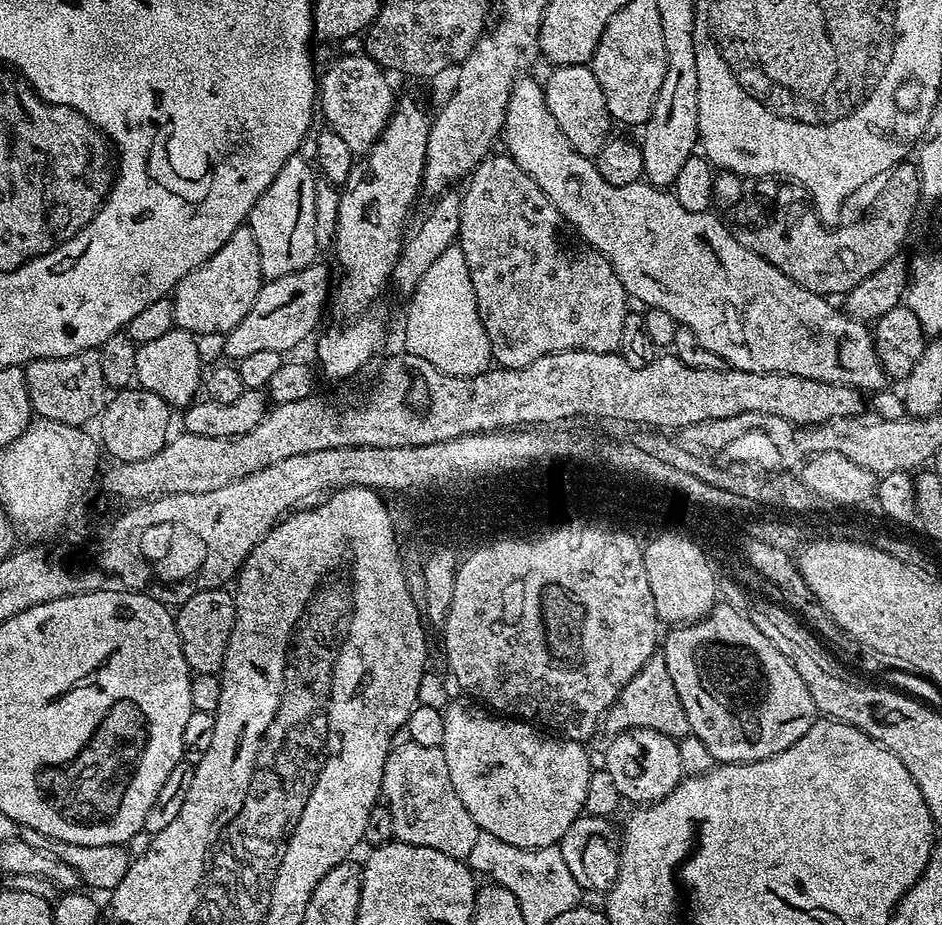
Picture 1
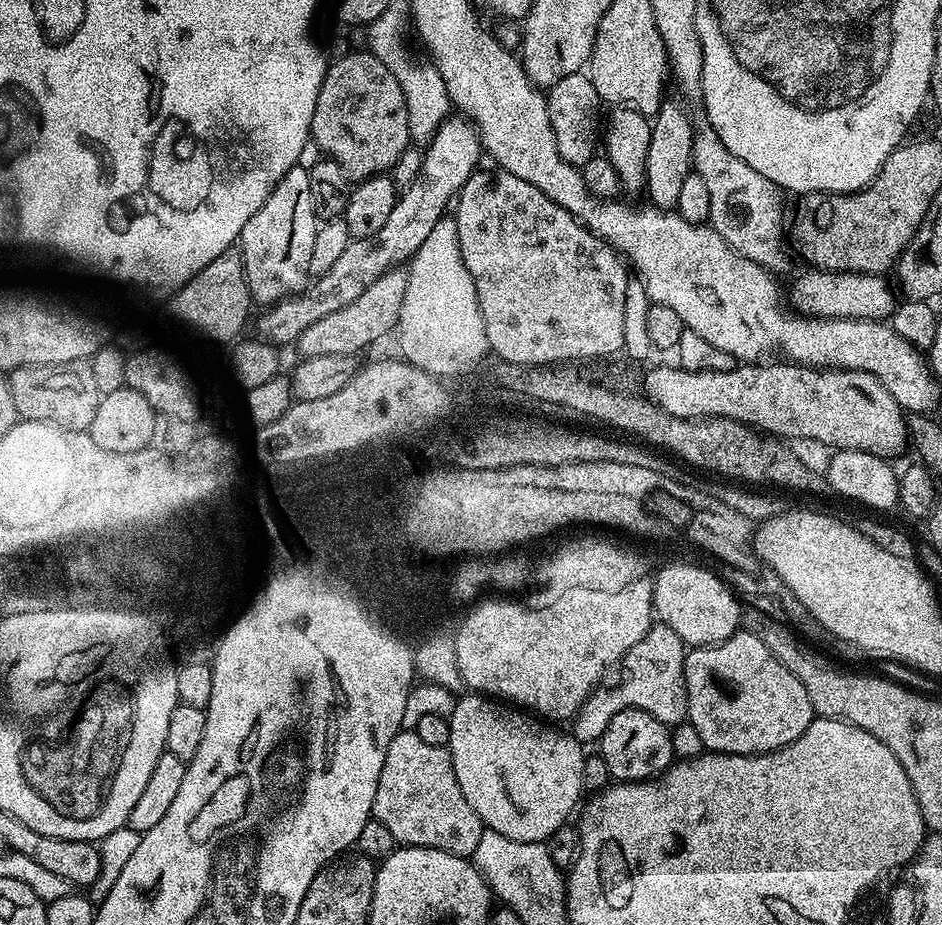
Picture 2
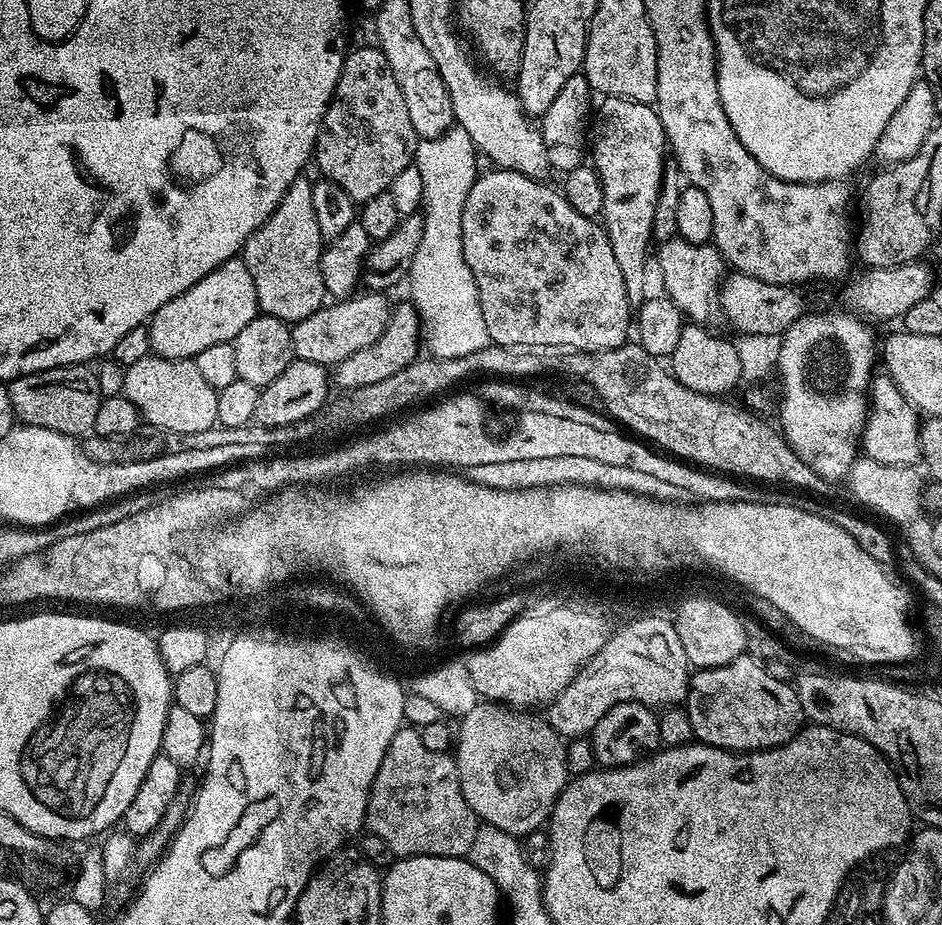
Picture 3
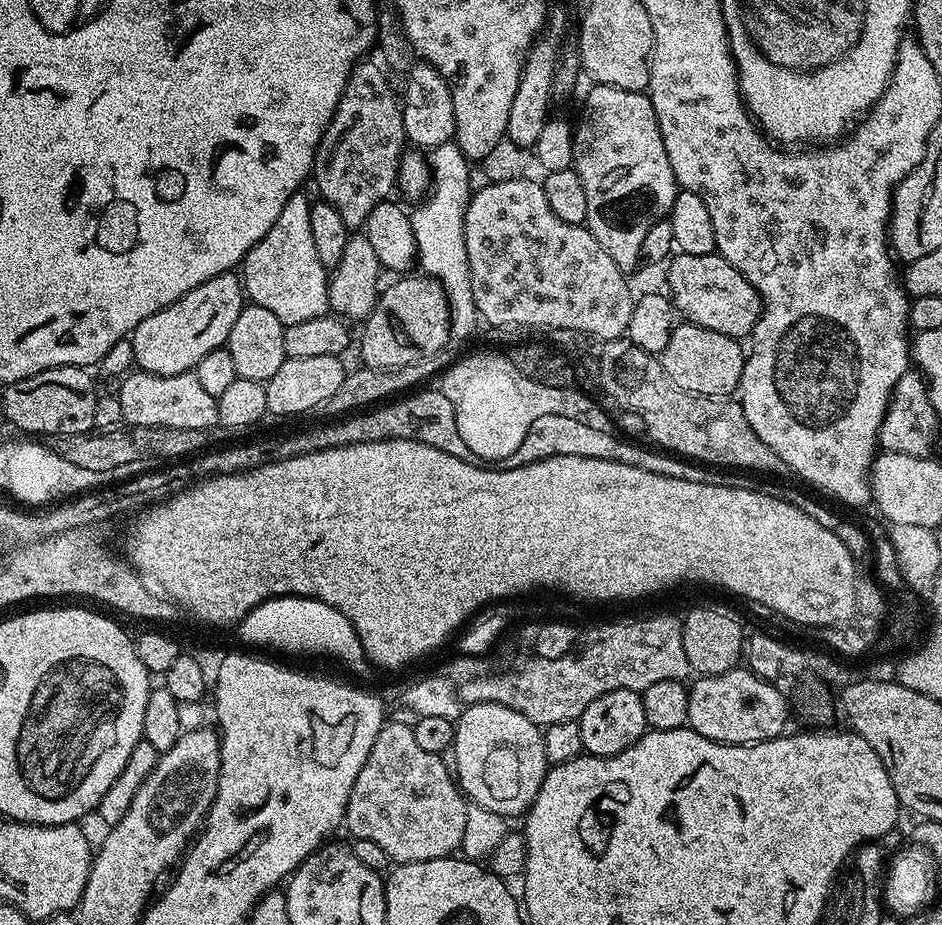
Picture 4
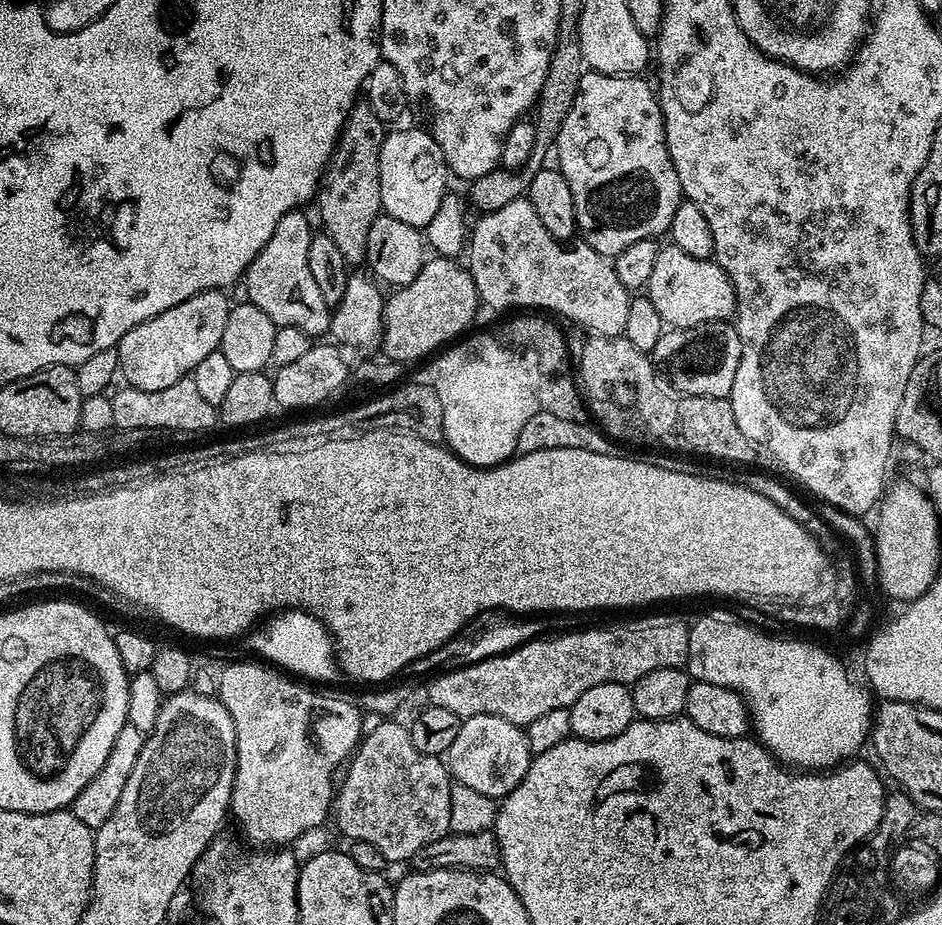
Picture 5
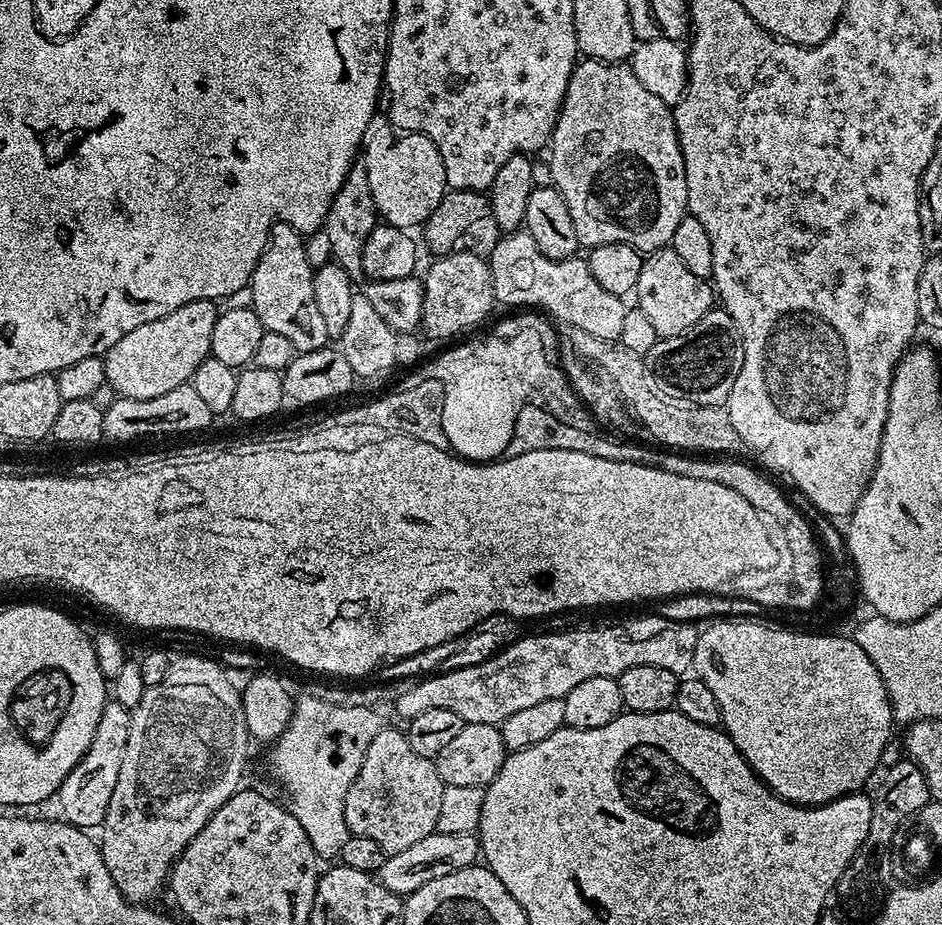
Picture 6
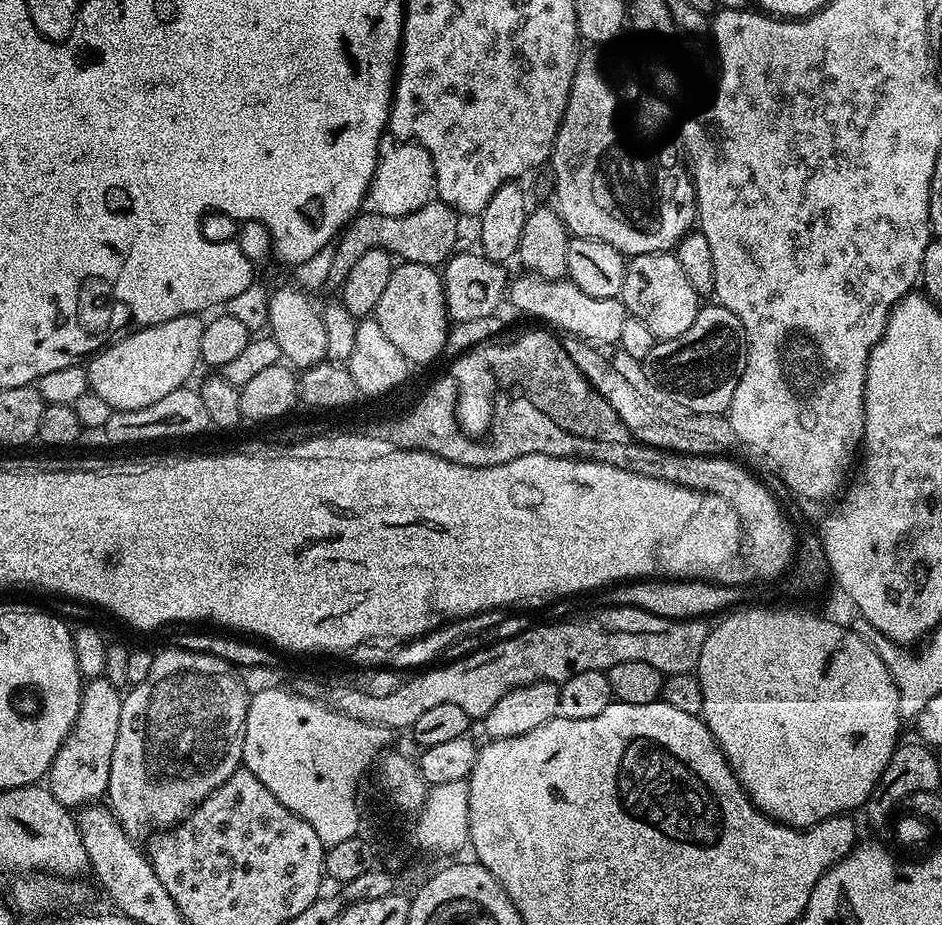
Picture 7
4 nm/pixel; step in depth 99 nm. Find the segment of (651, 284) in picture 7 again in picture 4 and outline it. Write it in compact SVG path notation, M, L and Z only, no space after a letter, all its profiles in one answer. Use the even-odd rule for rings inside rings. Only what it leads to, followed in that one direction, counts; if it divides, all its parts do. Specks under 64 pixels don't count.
M680 252L667 261L667 268L667 295L673 308L687 323L697 324L706 330L718 330L718 334L737 338L747 337L751 333L762 311L760 296L754 286L750 286L750 282L746 282L746 278L742 278L742 274L738 274L738 270L734 270L734 266L730 266L730 262L726 262L726 258L722 258L719 252Z

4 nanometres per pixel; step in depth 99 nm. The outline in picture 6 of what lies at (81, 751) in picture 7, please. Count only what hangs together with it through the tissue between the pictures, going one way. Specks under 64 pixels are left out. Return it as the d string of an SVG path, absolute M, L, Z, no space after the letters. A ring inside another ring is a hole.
M109 699L105 704L102 718L98 718L98 730L94 730L94 738L86 754L60 783L59 815L65 824L73 824L76 828L85 830L96 830L103 825L106 806L110 806L110 797L114 795L114 785L118 782L118 769L122 766L122 754L126 750L126 734L130 734L131 717L131 711L123 708L116 700Z

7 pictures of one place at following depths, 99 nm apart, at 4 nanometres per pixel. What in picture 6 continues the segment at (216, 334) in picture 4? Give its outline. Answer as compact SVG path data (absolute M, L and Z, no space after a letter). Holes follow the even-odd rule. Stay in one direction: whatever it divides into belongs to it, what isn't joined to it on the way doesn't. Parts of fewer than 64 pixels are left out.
M195 300L162 319L154 322L146 322L146 326L138 326L138 330L130 330L126 338L118 338L109 352L104 353L104 365L106 366L107 387L116 391L117 397L125 396L135 400L146 398L158 398L158 394L167 394L178 386L191 381L194 370L202 366L204 360L210 356L210 338L214 335L214 326L218 308L211 300Z

